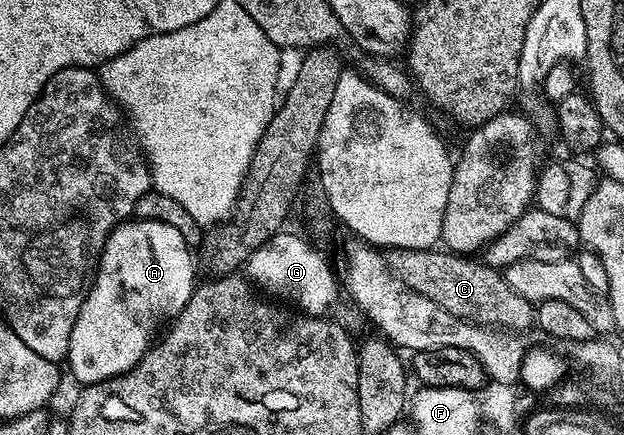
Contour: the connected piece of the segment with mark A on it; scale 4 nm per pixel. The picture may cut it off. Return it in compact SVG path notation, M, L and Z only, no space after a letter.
M131 217L110 230L102 255L98 258L90 290L80 305L76 325L72 325L72 341L66 354L78 385L99 383L123 375L142 360L152 346L150 335L157 336L158 326L177 317L192 297L196 286L196 259L190 255L193 255L192 248L186 244L184 237L180 237L179 231L172 229L172 225L164 225L164 221Z

